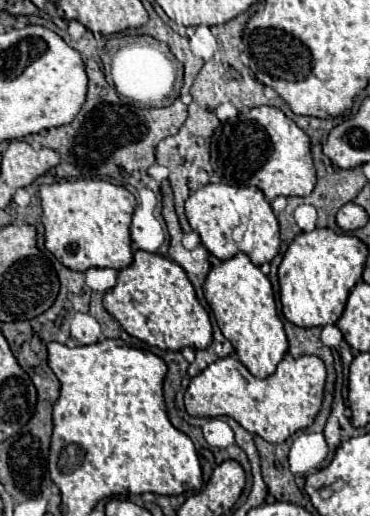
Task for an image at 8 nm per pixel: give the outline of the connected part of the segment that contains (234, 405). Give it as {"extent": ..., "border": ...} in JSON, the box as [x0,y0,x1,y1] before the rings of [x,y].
{"extent":[185,356,325,444],"border":[[[233,356],[215,360],[201,374],[197,374],[185,392],[185,410],[191,416],[229,416],[237,420],[247,432],[261,436],[271,444],[283,444],[297,430],[313,424],[325,386],[325,364],[317,356],[283,358],[275,374],[259,380]]]}

